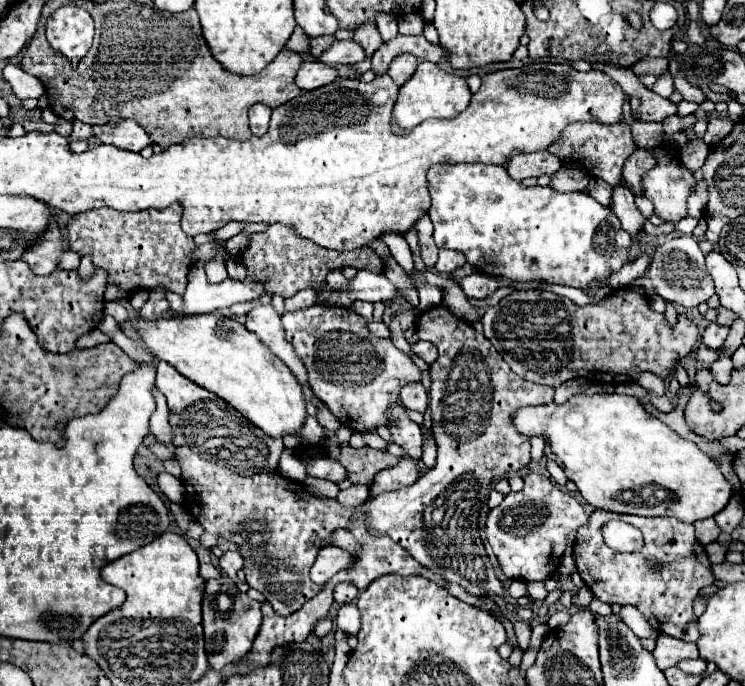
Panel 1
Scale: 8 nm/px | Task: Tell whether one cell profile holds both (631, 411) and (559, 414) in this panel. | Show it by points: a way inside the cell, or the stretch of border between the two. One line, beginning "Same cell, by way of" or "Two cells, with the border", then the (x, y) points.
Same cell, by way of (595, 411)

